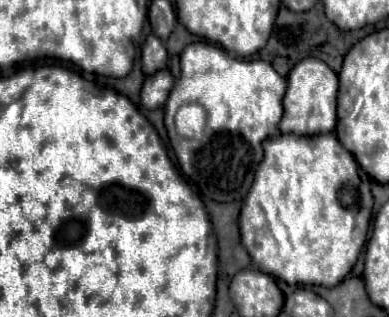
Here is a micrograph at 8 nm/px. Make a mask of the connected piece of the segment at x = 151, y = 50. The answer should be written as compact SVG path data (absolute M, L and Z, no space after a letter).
M147 36L143 48L141 48L141 62L143 62L143 72L147 76L155 74L157 70L165 68L167 64L167 50L161 44L161 40L157 36Z

